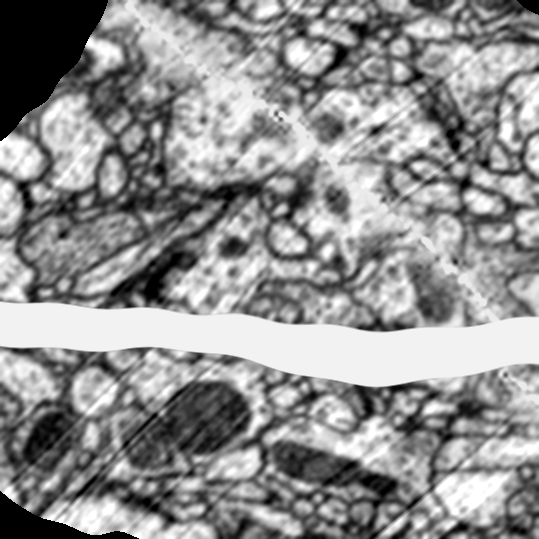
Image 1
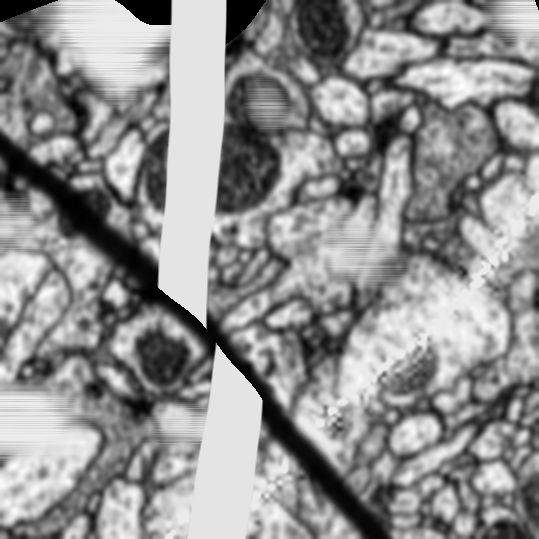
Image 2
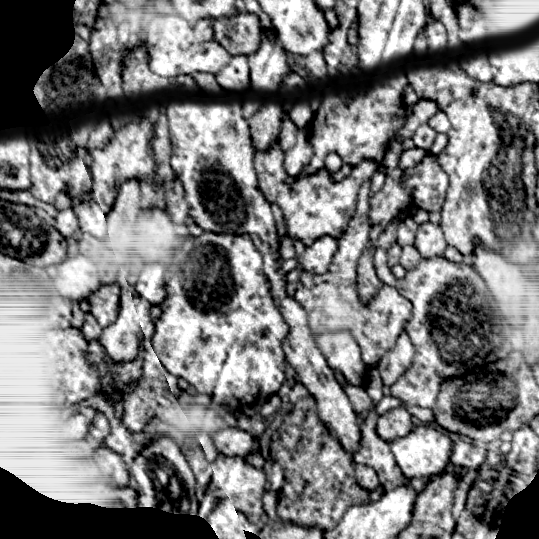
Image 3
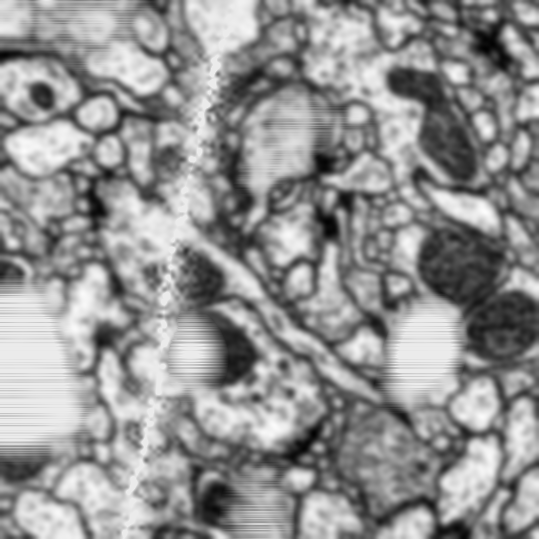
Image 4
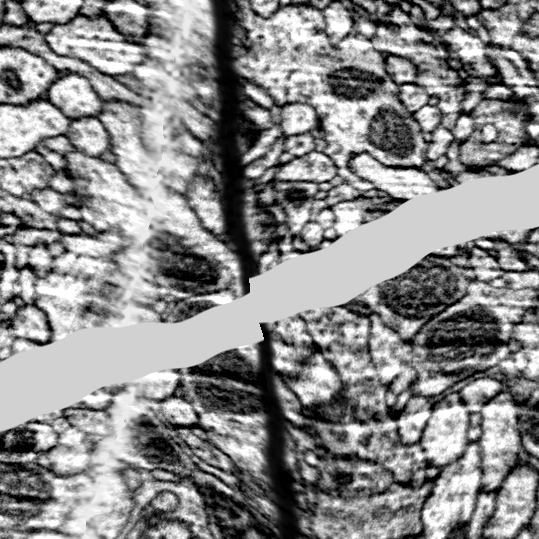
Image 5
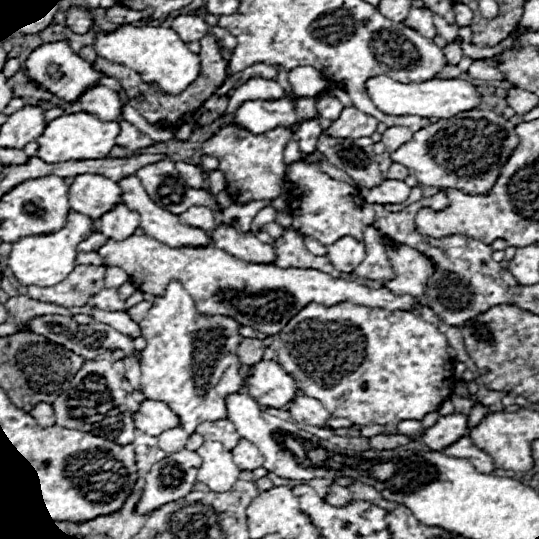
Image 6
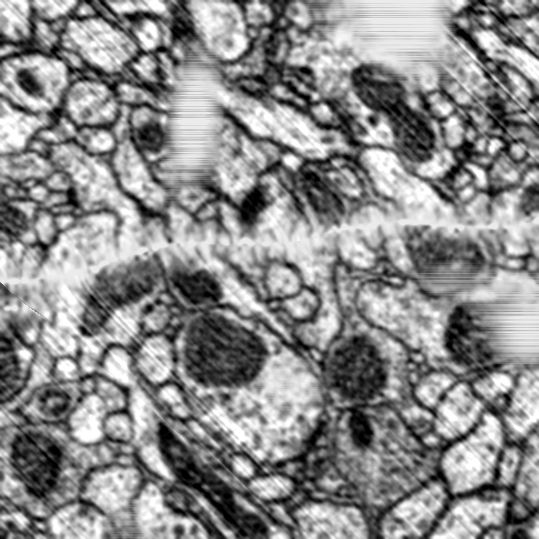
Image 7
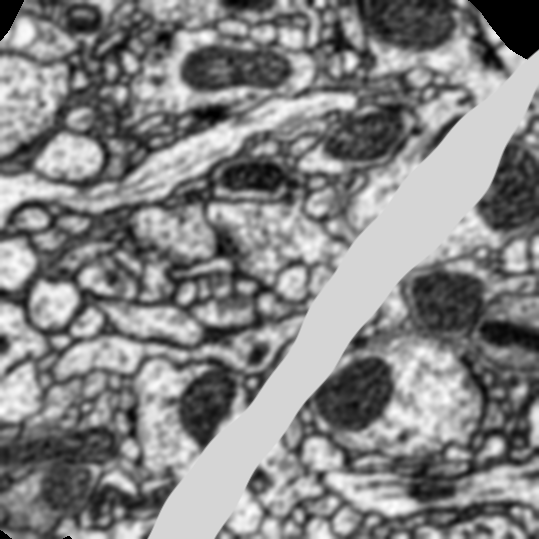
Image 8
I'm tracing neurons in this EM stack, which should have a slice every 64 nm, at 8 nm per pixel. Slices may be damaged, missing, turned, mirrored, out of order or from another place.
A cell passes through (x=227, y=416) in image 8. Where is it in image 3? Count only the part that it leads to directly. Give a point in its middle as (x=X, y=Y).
(x=131, y=154)

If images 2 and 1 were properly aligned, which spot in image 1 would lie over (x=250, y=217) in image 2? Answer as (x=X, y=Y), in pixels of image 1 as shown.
(x=238, y=380)

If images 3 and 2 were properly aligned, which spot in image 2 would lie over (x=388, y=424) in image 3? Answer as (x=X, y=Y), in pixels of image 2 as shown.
(x=359, y=146)

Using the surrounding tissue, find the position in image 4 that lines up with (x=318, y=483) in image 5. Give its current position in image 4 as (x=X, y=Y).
(x=343, y=424)

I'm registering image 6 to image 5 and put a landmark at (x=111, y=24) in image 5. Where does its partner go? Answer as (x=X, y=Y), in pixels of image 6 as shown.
(x=83, y=111)

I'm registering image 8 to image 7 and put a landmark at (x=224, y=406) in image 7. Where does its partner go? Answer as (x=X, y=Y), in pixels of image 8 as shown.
(x=395, y=429)

